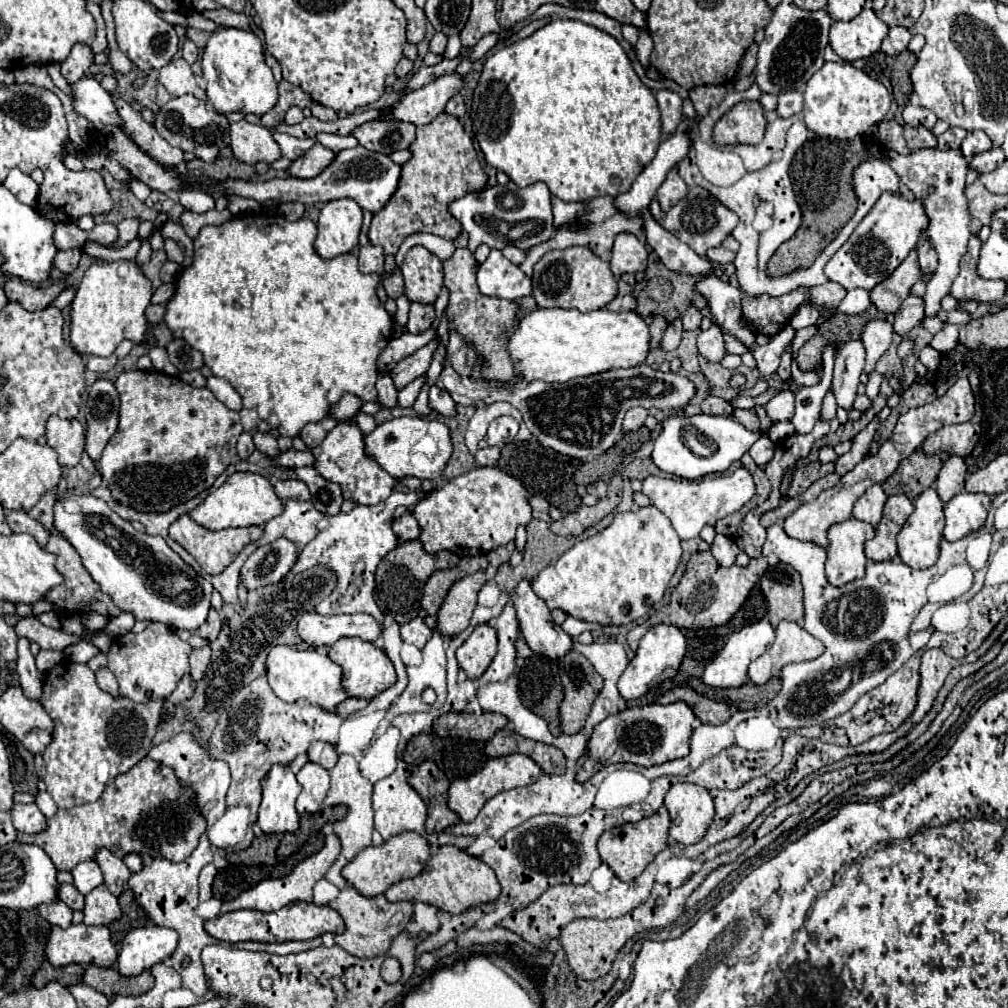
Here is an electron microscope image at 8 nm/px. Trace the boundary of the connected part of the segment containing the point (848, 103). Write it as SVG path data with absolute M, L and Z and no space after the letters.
M825 62L823 68L815 72L807 82L803 120L805 126L819 136L851 140L863 134L869 126L879 124L889 112L889 104L891 98L887 88L881 82L869 78L863 70L853 68L851 64Z

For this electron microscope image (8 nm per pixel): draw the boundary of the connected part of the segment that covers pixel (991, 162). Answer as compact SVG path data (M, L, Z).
M993 146L991 150L987 152L981 152L979 156L973 156L973 160L969 162L973 170L977 172L991 172L995 170L999 164L1003 164L1005 160L1005 152L999 148L999 146Z

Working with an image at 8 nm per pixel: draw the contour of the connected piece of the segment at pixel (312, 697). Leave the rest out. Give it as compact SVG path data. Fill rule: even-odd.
M273 646L267 652L265 666L271 690L285 702L307 700L319 708L331 710L347 698L345 690L341 688L341 668L325 652L297 650L291 646Z

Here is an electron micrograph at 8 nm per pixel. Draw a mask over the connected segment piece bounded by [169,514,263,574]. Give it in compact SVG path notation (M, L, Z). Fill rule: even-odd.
M183 514L179 520L175 520L171 524L171 528L169 528L169 536L177 544L181 544L199 562L199 566L203 568L205 574L219 574L219 572L223 572L237 558L237 554L243 550L243 546L249 544L249 542L255 542L257 538L261 538L261 534L263 534L263 528L259 528L259 526L227 528L227 530L211 532L211 530L199 526L197 522L193 522L187 514Z

